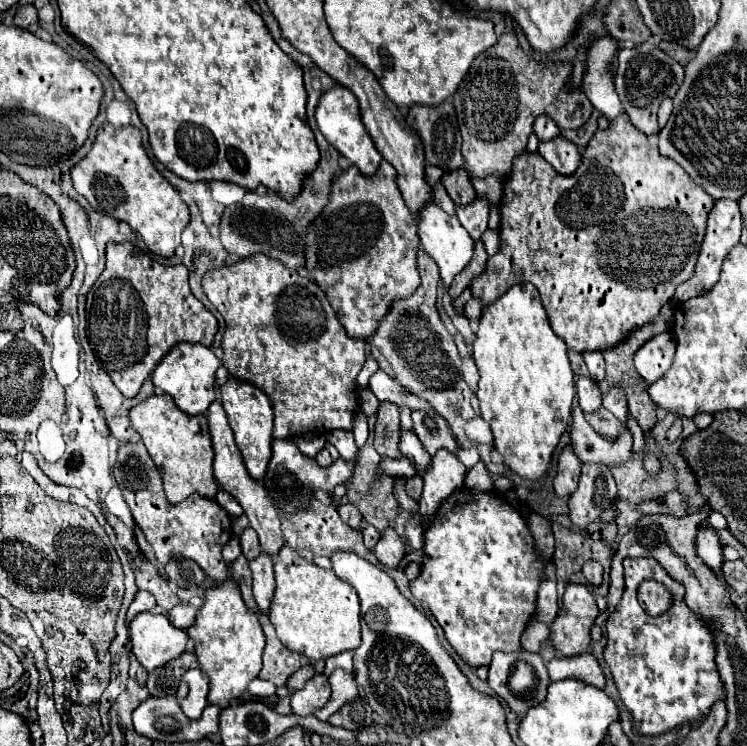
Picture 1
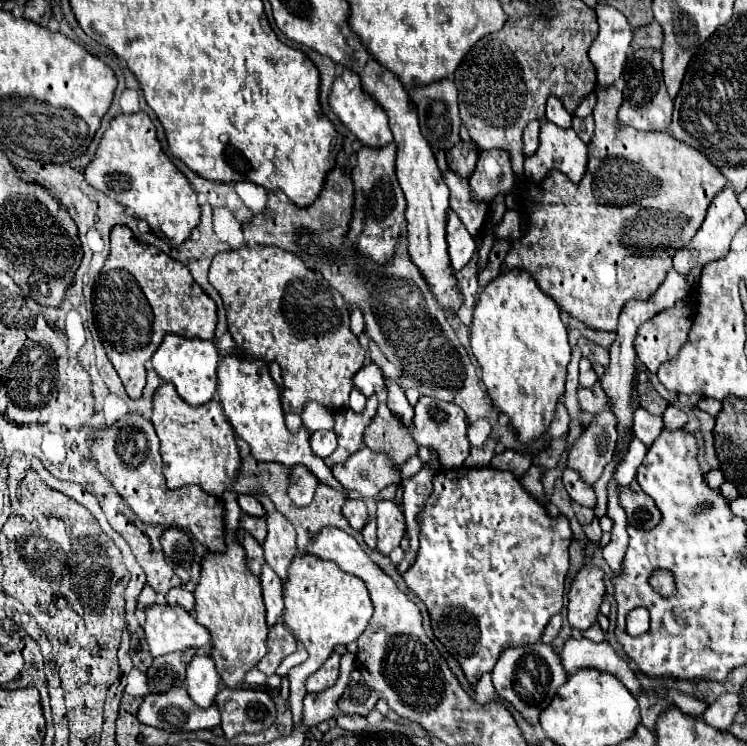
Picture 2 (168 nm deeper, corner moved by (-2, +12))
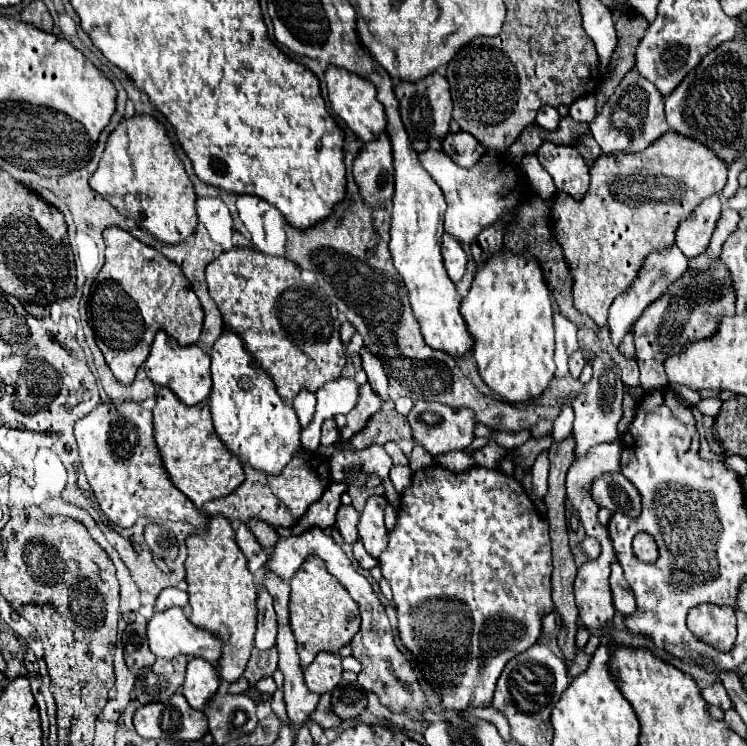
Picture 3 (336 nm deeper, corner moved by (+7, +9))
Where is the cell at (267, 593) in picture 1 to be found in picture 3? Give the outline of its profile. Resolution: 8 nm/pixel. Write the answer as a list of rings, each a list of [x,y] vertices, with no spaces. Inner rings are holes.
[[[267,589],[259,591],[257,599],[257,633],[255,633],[255,647],[261,651],[267,651],[275,647],[277,637],[277,619],[273,611],[273,597],[267,593]]]

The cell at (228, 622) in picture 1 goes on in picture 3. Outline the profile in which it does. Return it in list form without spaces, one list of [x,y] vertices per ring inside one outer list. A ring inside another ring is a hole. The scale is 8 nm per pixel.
[[[213,515],[209,519],[207,531],[191,533],[187,537],[187,551],[189,557],[185,561],[185,581],[189,583],[187,593],[189,603],[193,607],[189,619],[193,625],[203,627],[207,631],[215,631],[223,637],[223,657],[219,661],[221,679],[231,683],[243,675],[253,649],[253,635],[257,623],[255,577],[249,573],[247,559],[235,543],[231,523],[223,515]]]

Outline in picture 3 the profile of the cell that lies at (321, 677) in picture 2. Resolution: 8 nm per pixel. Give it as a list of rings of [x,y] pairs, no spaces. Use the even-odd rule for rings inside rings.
[[[319,653],[315,661],[305,669],[305,683],[313,693],[327,693],[341,681],[341,657],[335,653]]]

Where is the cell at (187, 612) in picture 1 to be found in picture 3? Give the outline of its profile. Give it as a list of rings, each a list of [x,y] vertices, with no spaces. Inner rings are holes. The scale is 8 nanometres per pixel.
[[[167,587],[167,589],[163,589],[163,591],[159,593],[155,609],[157,609],[157,611],[165,611],[165,609],[175,607],[175,605],[185,609],[185,607],[189,605],[189,601],[187,601],[187,593],[181,591],[181,589],[177,589],[177,587]]]

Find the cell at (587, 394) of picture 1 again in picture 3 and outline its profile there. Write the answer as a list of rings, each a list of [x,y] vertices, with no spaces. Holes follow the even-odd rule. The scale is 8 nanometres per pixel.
[[[575,351],[575,353],[571,355],[571,359],[569,359],[569,373],[571,373],[571,377],[579,379],[579,375],[581,375],[581,371],[583,371],[583,367],[585,367],[583,353],[581,353],[581,351]]]

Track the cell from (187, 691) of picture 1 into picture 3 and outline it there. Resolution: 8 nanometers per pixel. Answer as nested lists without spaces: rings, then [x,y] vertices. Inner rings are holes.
[[[191,659],[187,663],[187,677],[183,683],[183,695],[191,707],[203,709],[219,687],[217,669],[205,659]]]

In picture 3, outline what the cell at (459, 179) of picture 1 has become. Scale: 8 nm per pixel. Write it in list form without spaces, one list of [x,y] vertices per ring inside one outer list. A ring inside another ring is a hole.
[[[457,131],[457,133],[449,133],[443,139],[443,149],[445,153],[451,153],[453,161],[461,167],[473,167],[487,151],[487,147],[483,147],[471,133],[467,131]]]

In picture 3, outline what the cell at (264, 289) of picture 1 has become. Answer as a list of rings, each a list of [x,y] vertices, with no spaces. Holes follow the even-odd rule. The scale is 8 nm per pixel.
[[[233,247],[211,261],[205,269],[205,275],[209,295],[223,313],[225,325],[245,341],[245,347],[253,359],[273,377],[277,393],[285,403],[291,403],[303,387],[311,393],[317,393],[317,389],[325,383],[339,379],[341,369],[345,367],[345,345],[339,339],[337,307],[321,293],[317,285],[307,285],[301,279],[301,271],[293,261],[263,255],[251,247]]]

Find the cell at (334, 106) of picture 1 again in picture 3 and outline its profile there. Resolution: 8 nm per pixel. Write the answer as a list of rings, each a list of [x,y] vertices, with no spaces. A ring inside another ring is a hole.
[[[333,65],[327,67],[325,81],[327,81],[327,91],[329,91],[329,101],[331,101],[333,113],[339,115],[361,141],[365,141],[365,143],[373,141],[385,131],[385,127],[387,127],[385,107],[377,101],[377,89],[373,87],[371,81],[367,81],[347,69],[333,67]]]

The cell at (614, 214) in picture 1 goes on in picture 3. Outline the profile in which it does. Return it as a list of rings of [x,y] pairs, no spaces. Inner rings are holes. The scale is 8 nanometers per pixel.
[[[675,131],[665,133],[641,153],[597,159],[591,165],[591,185],[585,199],[577,203],[565,193],[557,195],[551,211],[555,237],[573,271],[575,307],[605,327],[613,299],[629,287],[645,257],[653,249],[673,245],[677,225],[703,199],[721,193],[725,181],[727,163],[703,143],[675,135]]]

